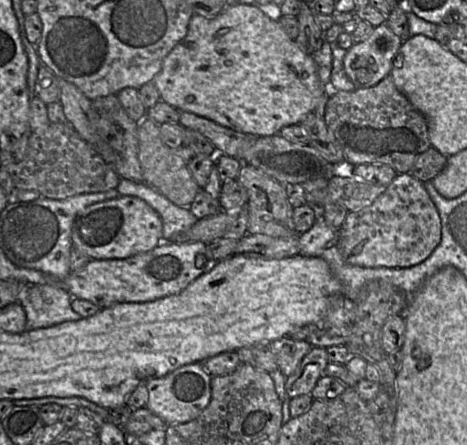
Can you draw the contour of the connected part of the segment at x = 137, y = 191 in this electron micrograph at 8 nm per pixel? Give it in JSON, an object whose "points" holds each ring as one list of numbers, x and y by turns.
{"points":[[120,178,117,190,121,196,133,196,144,200,160,215,163,224,163,242,173,241,174,235,187,231,198,221,189,207,173,204,146,183]]}

